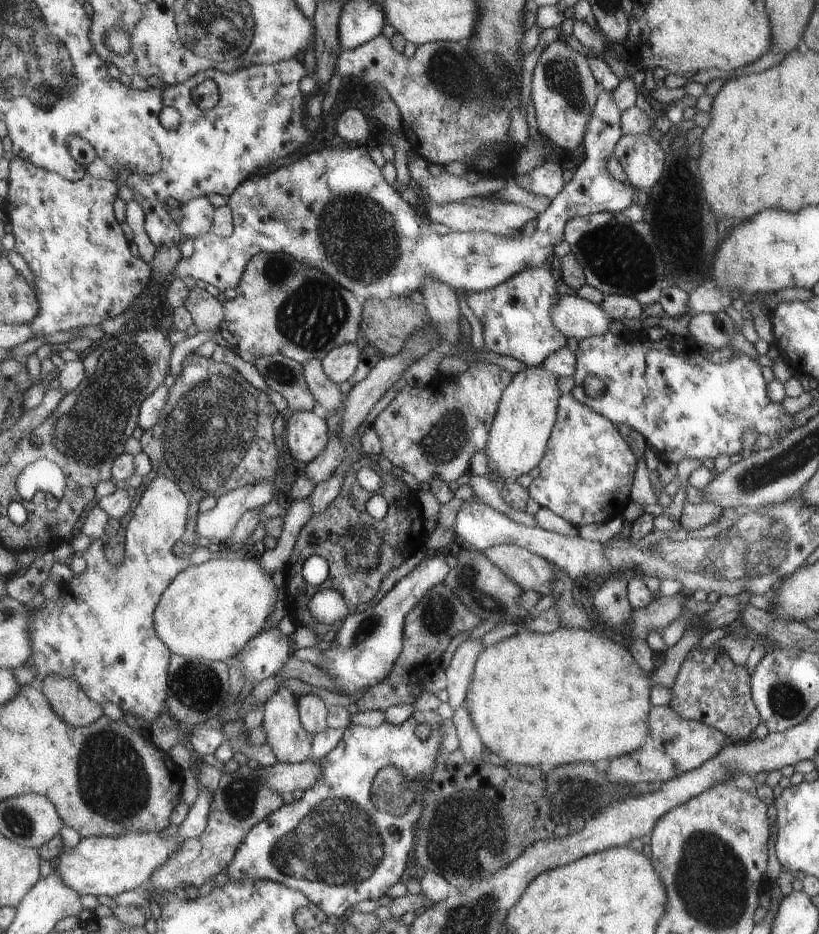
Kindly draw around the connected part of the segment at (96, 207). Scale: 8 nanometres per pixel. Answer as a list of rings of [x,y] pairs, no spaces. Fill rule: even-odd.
[[[18,156],[12,159],[8,183],[10,189],[4,210],[16,236],[15,250],[24,256],[34,274],[42,307],[40,316],[32,325],[33,334],[36,337],[48,336],[60,330],[68,332],[73,328],[96,326],[108,318],[124,314],[131,302],[149,286],[152,271],[140,256],[133,256],[130,252],[130,241],[124,235],[124,226],[115,209],[119,184],[91,175],[72,181]]]

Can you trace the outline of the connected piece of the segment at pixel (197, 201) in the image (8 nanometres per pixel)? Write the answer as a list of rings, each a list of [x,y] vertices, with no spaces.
[[[208,196],[196,197],[180,204],[184,212],[180,230],[183,230],[186,237],[195,239],[211,232],[216,206],[209,199]]]

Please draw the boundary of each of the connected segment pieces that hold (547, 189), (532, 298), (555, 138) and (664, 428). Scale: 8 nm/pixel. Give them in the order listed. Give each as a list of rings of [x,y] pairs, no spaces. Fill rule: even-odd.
[[[547,160],[539,167],[533,168],[529,173],[521,177],[515,175],[515,177],[518,186],[526,191],[553,199],[564,188],[563,171],[564,169],[557,160],[554,162]]]
[[[553,257],[546,265],[524,269],[494,288],[474,293],[465,291],[470,310],[482,322],[487,351],[506,354],[528,367],[535,367],[566,347],[566,335],[558,330],[551,318],[552,310],[562,300],[556,294],[556,282],[548,270]]]
[[[557,40],[539,56],[532,77],[531,98],[534,103],[539,134],[550,146],[574,150],[583,142],[591,114],[600,94],[599,82],[592,72],[588,56]]]
[[[610,331],[579,339],[575,353],[574,388],[569,394],[604,415],[604,418],[617,425],[626,424],[644,435],[647,442],[656,448],[660,462],[664,463],[677,464],[683,458],[698,458],[702,461],[704,458],[714,459],[719,454],[732,456],[741,453],[741,438],[746,432],[766,434],[776,441],[794,429],[793,415],[784,414],[780,403],[772,402],[768,396],[768,384],[760,372],[758,360],[754,361],[738,352],[723,365],[706,362],[700,358],[700,354],[690,358],[686,352],[676,352],[674,356],[675,342],[676,339],[669,335],[658,341],[649,339],[642,343],[641,339],[634,338],[632,342],[627,342]],[[588,375],[600,377],[604,381],[605,391],[601,396],[592,398],[584,392],[582,382]]]

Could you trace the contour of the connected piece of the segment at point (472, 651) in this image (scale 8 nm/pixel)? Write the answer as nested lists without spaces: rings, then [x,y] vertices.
[[[467,639],[460,644],[445,670],[447,675],[446,690],[449,694],[448,704],[453,710],[465,702],[468,685],[470,684],[476,659],[484,650],[482,639]]]

